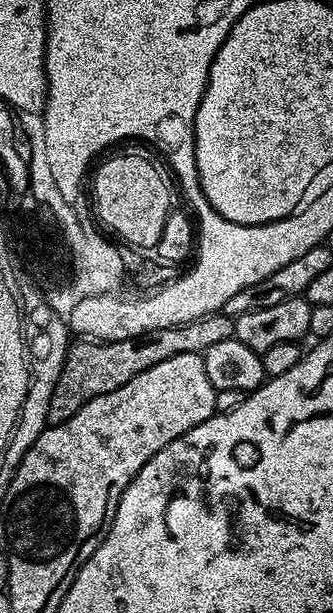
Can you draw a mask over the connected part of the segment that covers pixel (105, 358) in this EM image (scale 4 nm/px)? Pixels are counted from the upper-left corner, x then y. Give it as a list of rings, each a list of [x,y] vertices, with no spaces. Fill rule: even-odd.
[[[222,311],[210,313],[201,319],[193,319],[189,323],[181,323],[177,327],[165,327],[161,331],[148,333],[146,337],[134,337],[131,341],[104,341],[96,343],[91,339],[75,339],[68,344],[67,354],[61,367],[61,375],[53,387],[53,395],[49,399],[47,425],[65,423],[63,417],[73,419],[73,415],[87,401],[105,395],[109,391],[117,391],[117,387],[125,387],[129,379],[141,375],[141,371],[149,371],[149,367],[157,367],[165,359],[173,359],[173,355],[203,354],[213,343],[229,340],[235,336],[235,318],[228,317]]]

